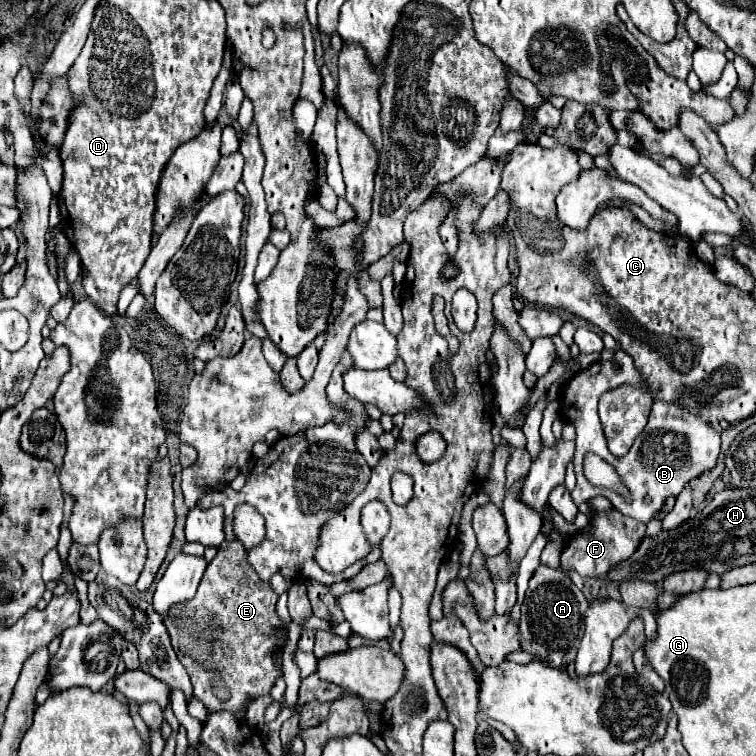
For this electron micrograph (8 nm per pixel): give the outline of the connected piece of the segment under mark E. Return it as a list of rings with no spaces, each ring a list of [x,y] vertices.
[[[225,541],[209,563],[197,595],[191,601],[171,607],[169,615],[163,619],[171,645],[191,677],[195,697],[201,699],[211,713],[241,711],[247,699],[267,695],[281,675],[277,657],[283,645],[277,637],[277,629],[287,635],[289,625],[277,617],[277,599],[279,595],[271,585],[263,583],[247,563],[243,543]]]

